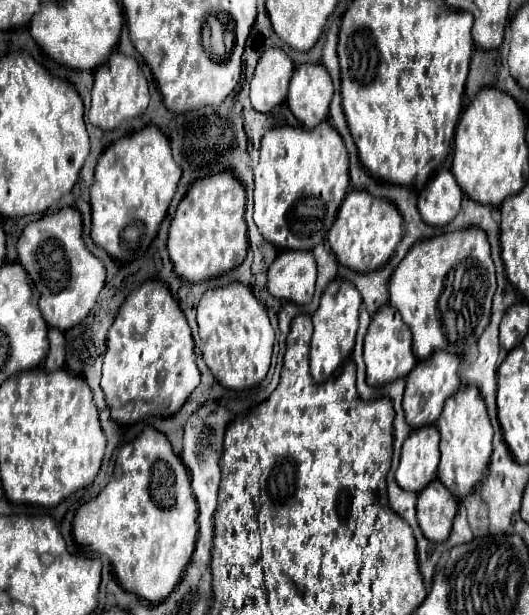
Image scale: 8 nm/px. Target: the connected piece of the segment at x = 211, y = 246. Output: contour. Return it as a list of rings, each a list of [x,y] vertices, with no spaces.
[[[229,171],[195,181],[179,203],[169,227],[167,251],[175,273],[183,277],[183,281],[199,283],[239,267],[249,247],[243,213],[245,187]]]

